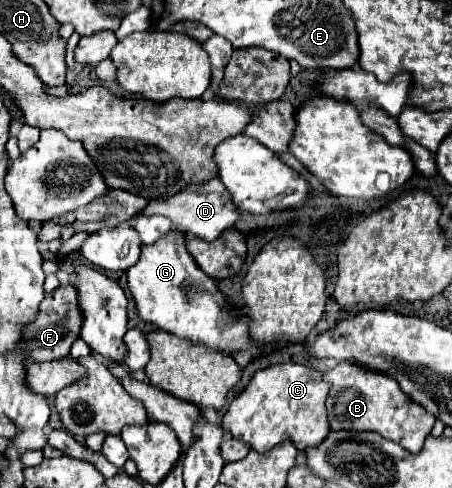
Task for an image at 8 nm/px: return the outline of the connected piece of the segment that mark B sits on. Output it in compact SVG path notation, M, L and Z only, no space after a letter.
M342 361L330 373L324 373L324 381L330 383L330 393L326 399L330 429L376 431L412 453L418 453L418 449L422 449L436 417L412 401L406 393L402 393L394 377L372 369L362 369L350 361Z

